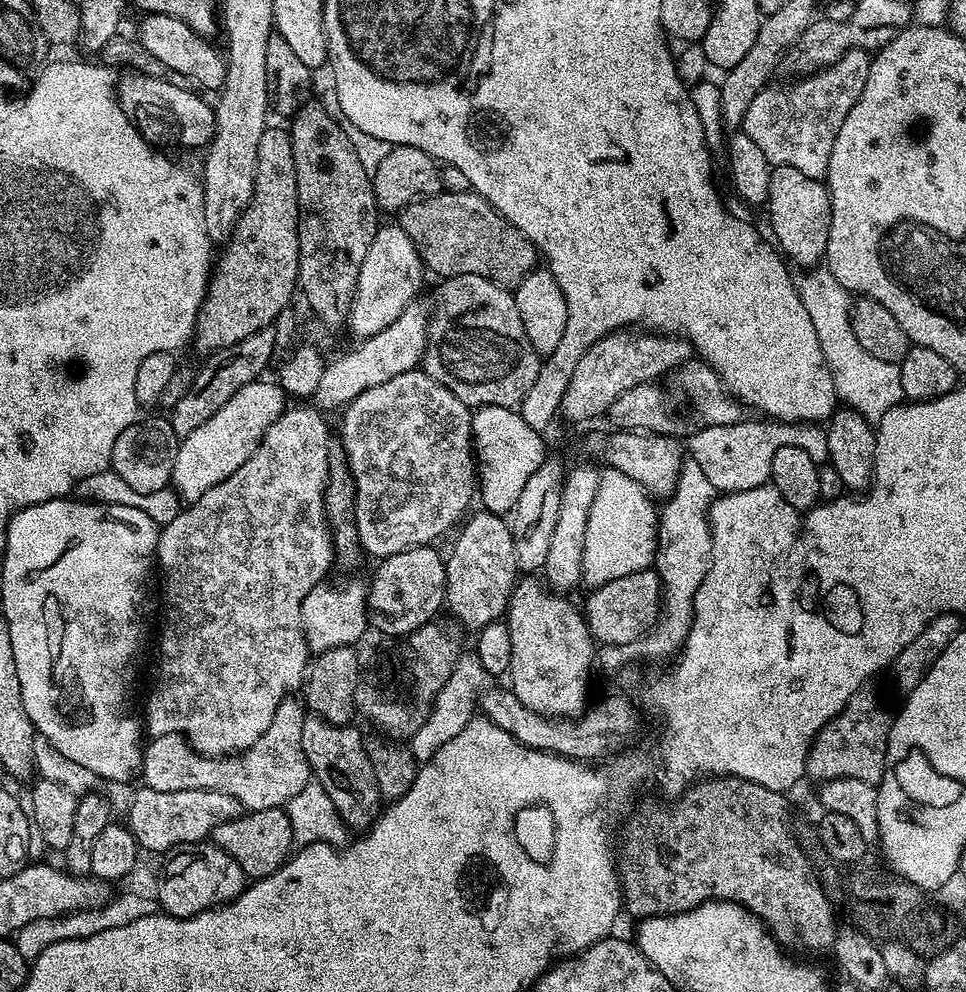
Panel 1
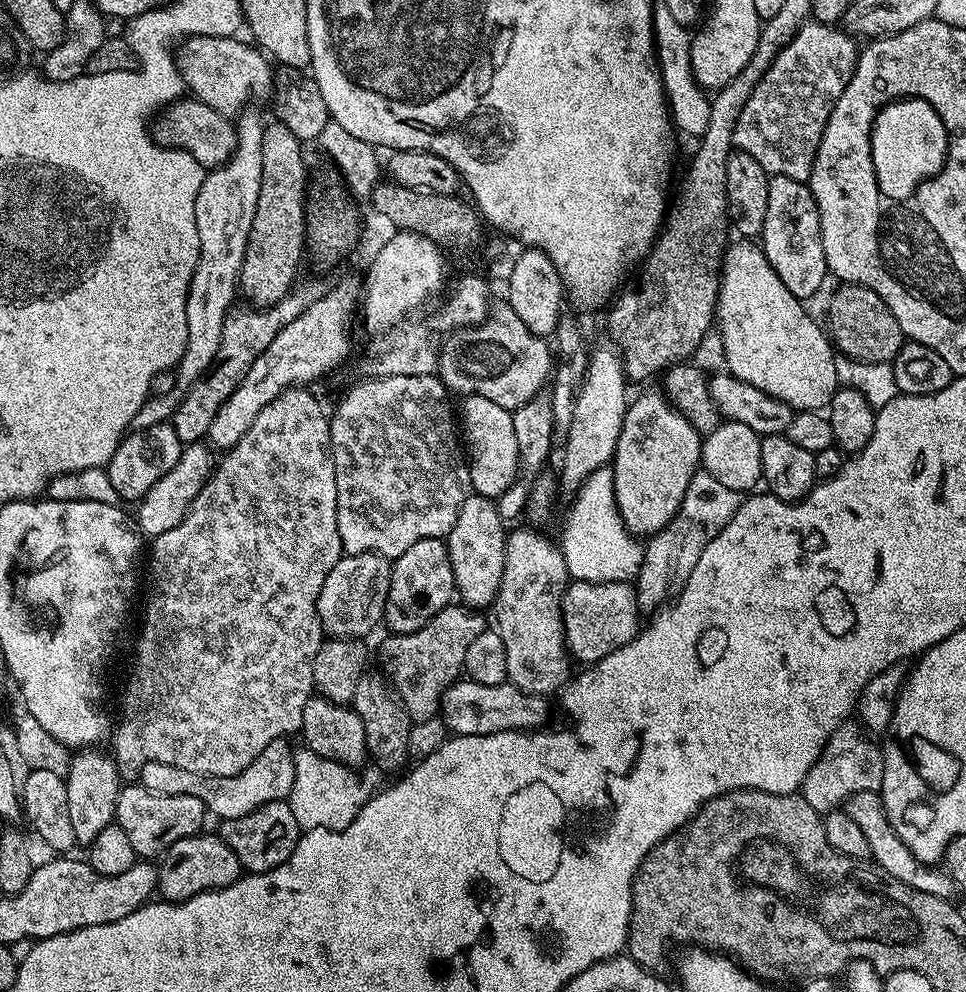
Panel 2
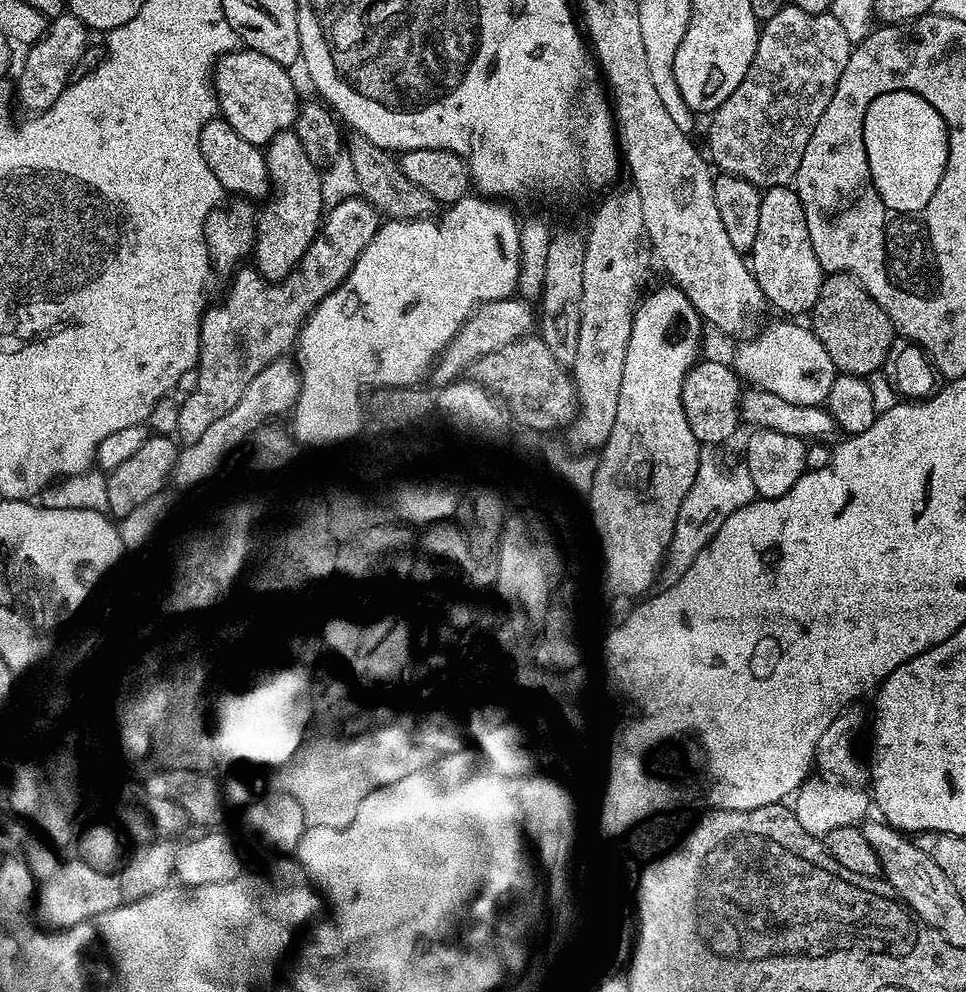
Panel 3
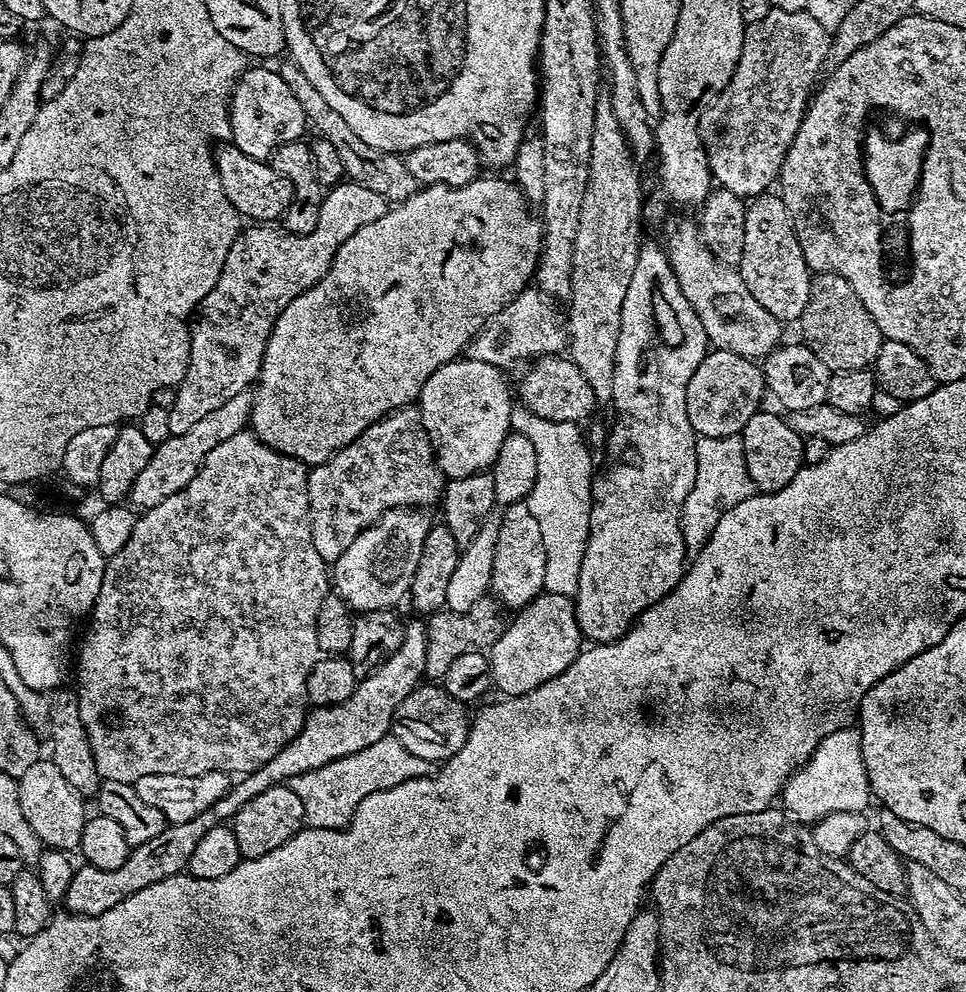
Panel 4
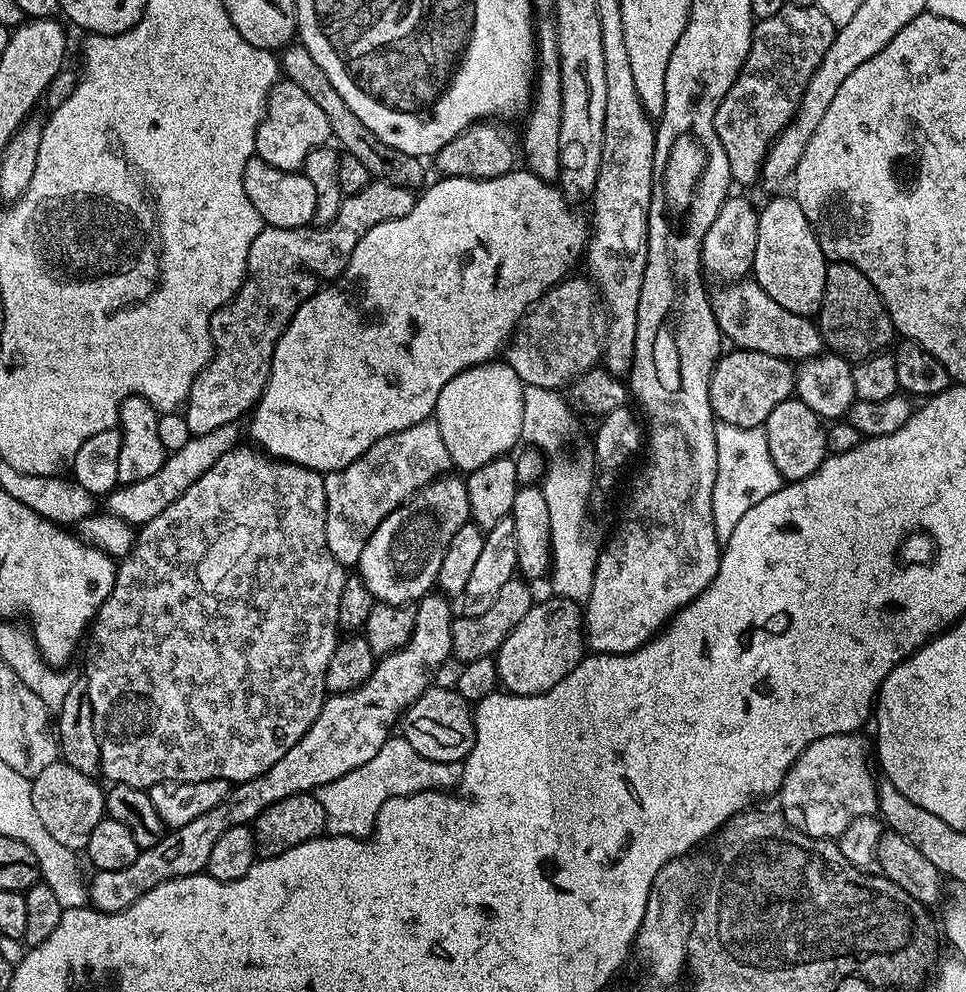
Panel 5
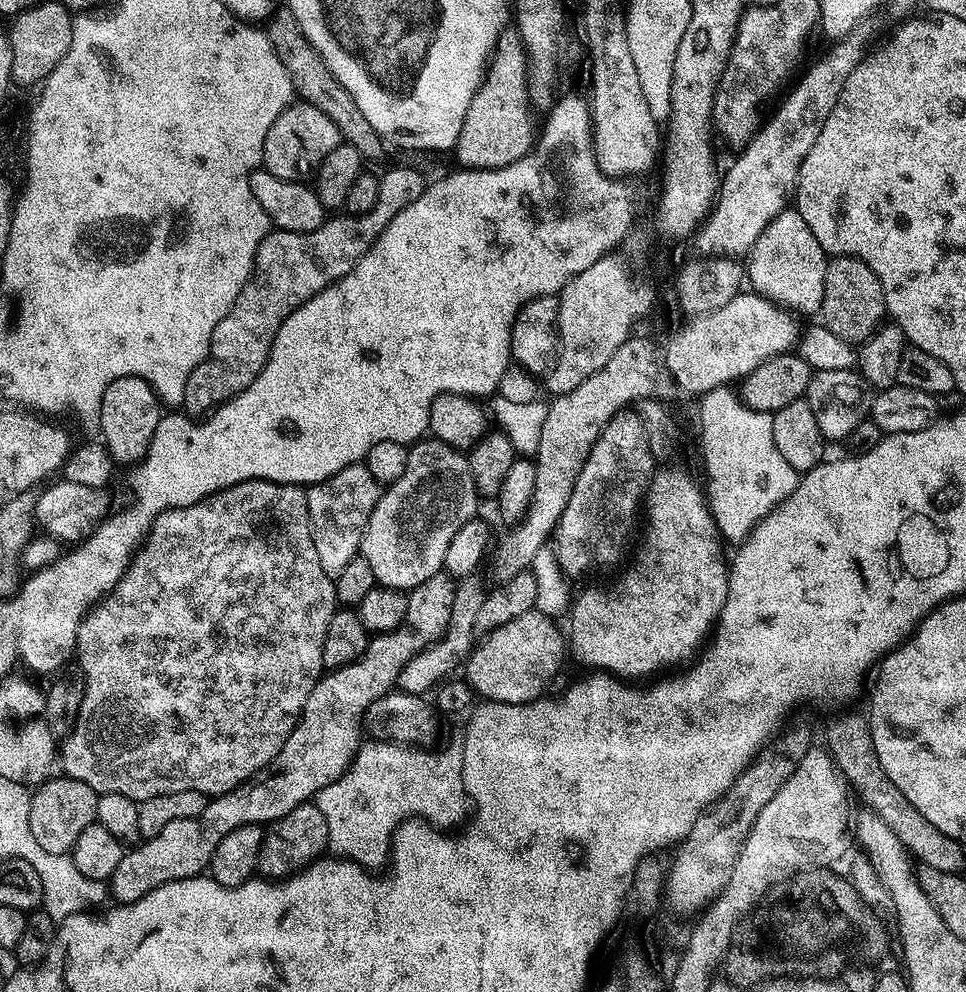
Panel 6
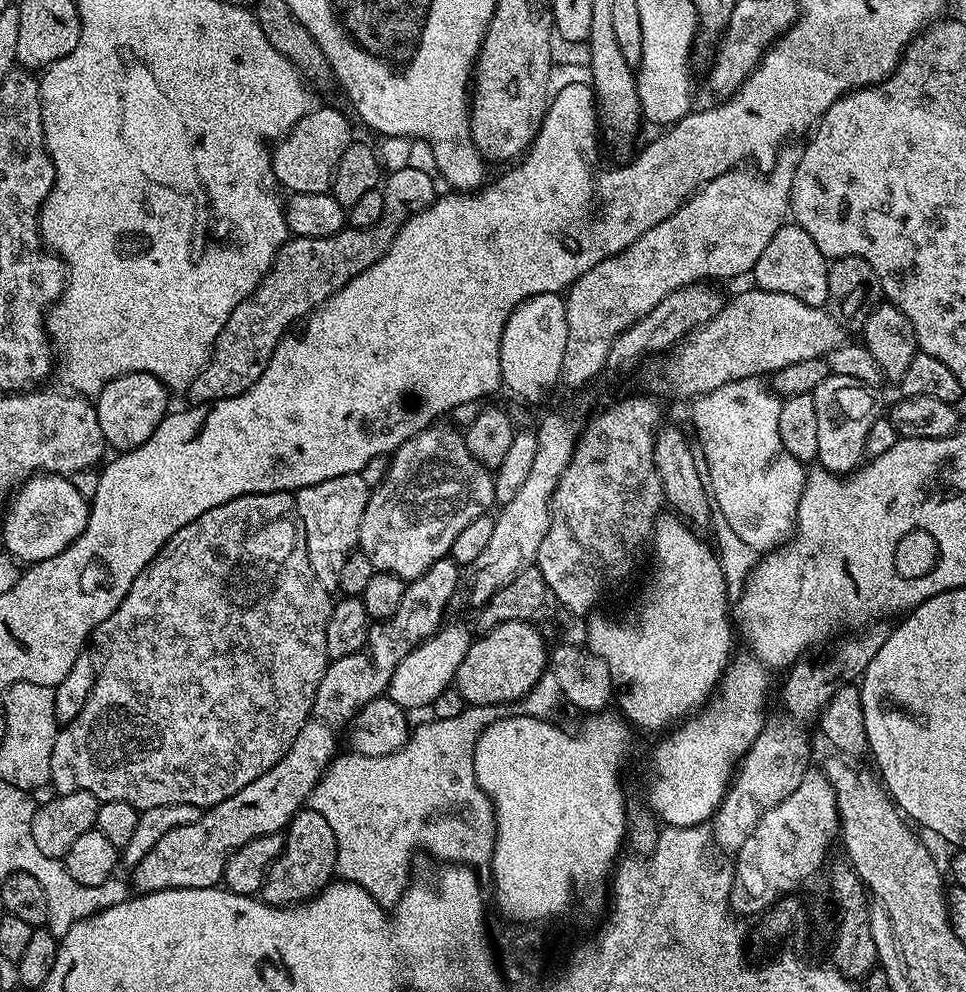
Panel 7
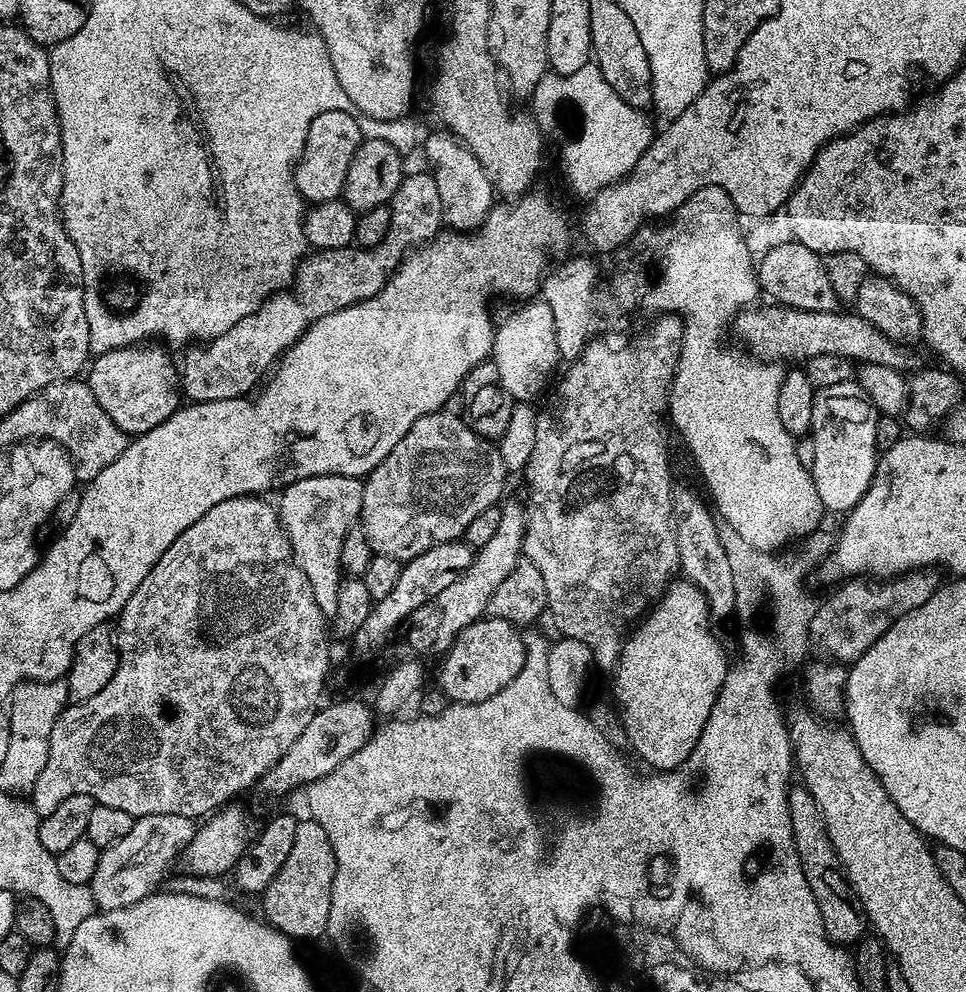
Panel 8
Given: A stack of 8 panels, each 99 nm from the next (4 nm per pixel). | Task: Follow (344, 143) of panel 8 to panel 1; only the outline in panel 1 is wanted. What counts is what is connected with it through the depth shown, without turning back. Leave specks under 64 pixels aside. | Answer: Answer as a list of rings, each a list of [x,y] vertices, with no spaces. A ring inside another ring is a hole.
[[[149,12],[141,15],[140,33],[138,39],[147,53],[154,54],[162,65],[170,71],[182,74],[185,81],[191,82],[197,89],[213,88],[219,90],[224,87],[224,69],[226,67],[225,57],[216,48],[211,48],[209,41],[198,35],[186,22],[178,18],[170,18],[170,14],[158,14]]]

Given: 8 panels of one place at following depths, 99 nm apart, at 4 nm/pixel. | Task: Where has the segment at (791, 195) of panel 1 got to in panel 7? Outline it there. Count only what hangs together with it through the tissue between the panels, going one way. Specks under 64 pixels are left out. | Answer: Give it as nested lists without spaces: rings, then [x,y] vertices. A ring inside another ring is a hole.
[[[786,222],[770,238],[766,250],[762,250],[762,258],[758,258],[750,276],[755,287],[767,292],[790,294],[790,298],[798,298],[815,308],[824,308],[828,302],[828,265],[829,261],[814,246],[814,238],[806,234],[795,222]]]

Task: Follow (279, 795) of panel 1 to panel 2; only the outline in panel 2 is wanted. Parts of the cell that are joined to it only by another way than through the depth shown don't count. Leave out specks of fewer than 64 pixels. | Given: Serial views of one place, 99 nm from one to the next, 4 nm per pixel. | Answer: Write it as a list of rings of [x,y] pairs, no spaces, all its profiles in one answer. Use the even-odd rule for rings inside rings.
[[[277,742],[266,746],[246,770],[242,770],[233,776],[205,776],[198,772],[182,770],[178,766],[170,766],[161,760],[148,760],[140,768],[138,777],[139,784],[146,790],[157,792],[158,794],[190,794],[203,802],[205,809],[216,816],[220,816],[221,821],[230,818],[238,818],[242,814],[250,814],[258,810],[266,802],[274,802],[278,796],[276,792],[255,792],[252,784],[284,784],[291,785],[294,778],[294,764],[292,762],[292,752],[287,748],[287,743]]]

